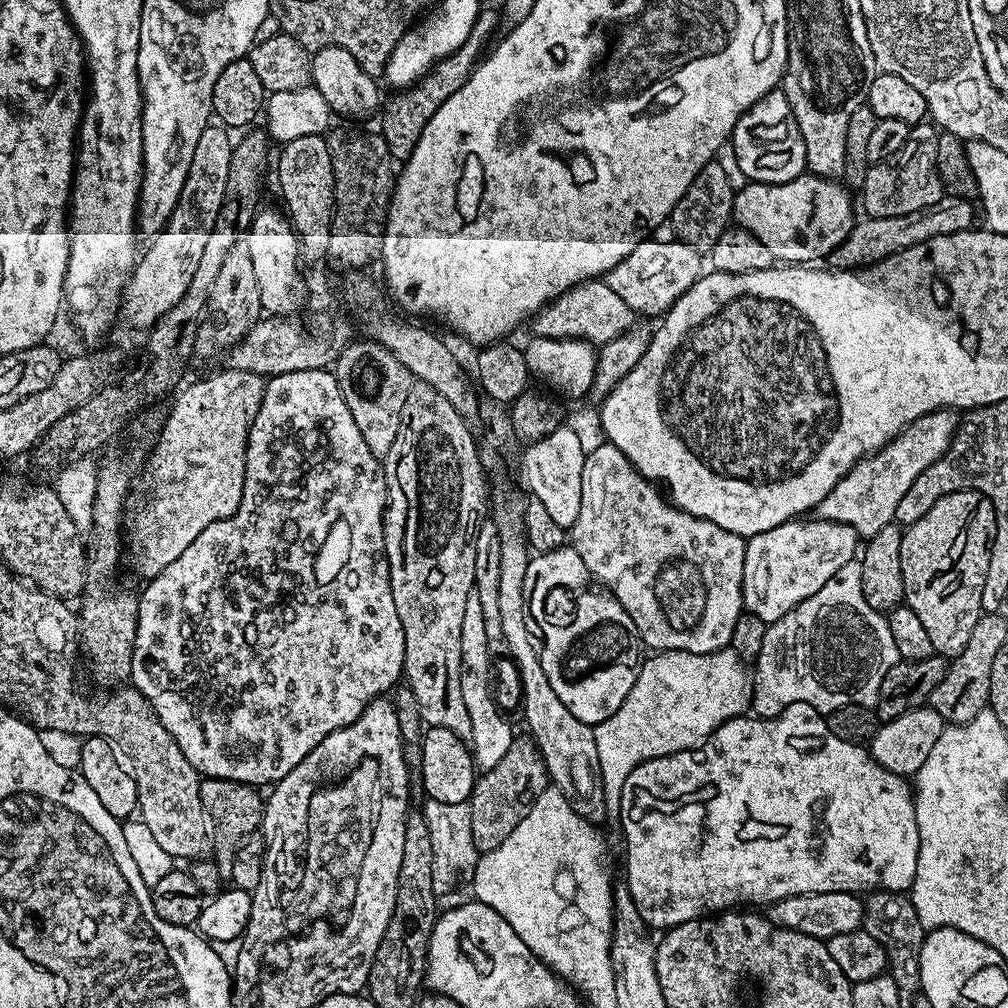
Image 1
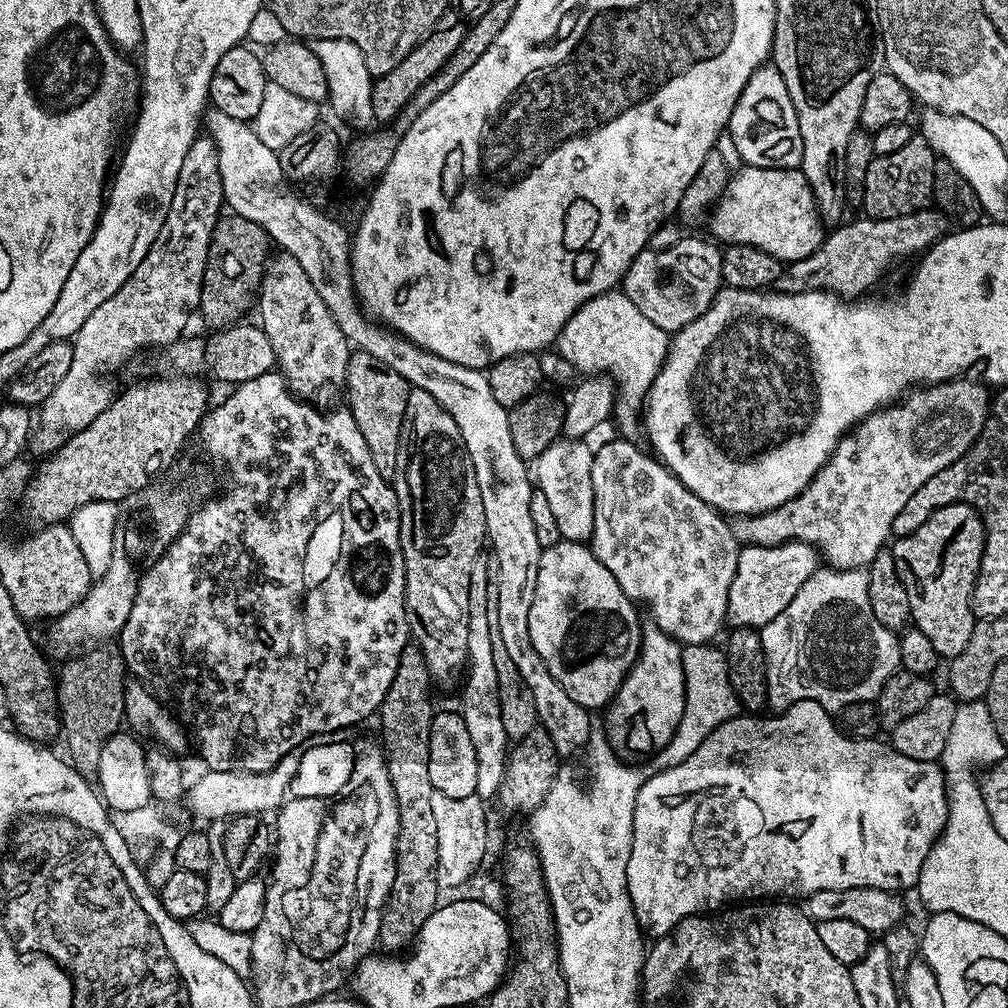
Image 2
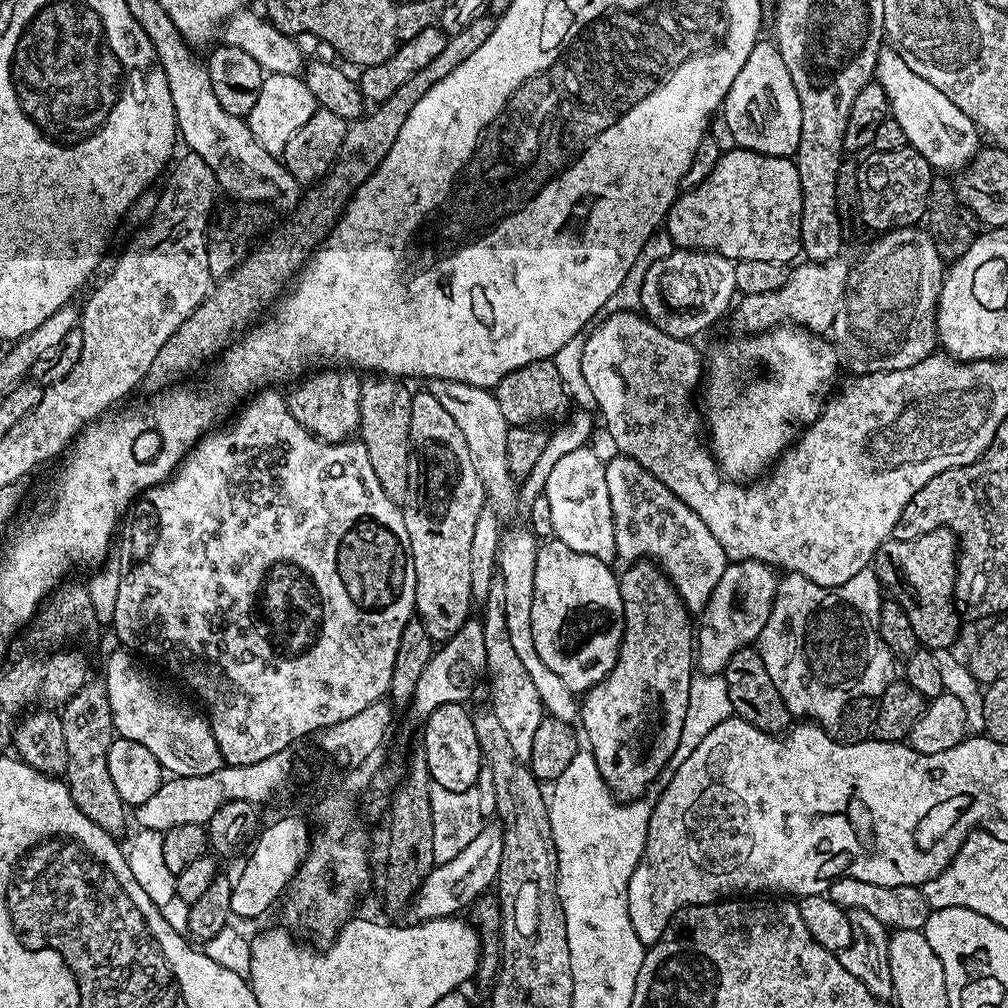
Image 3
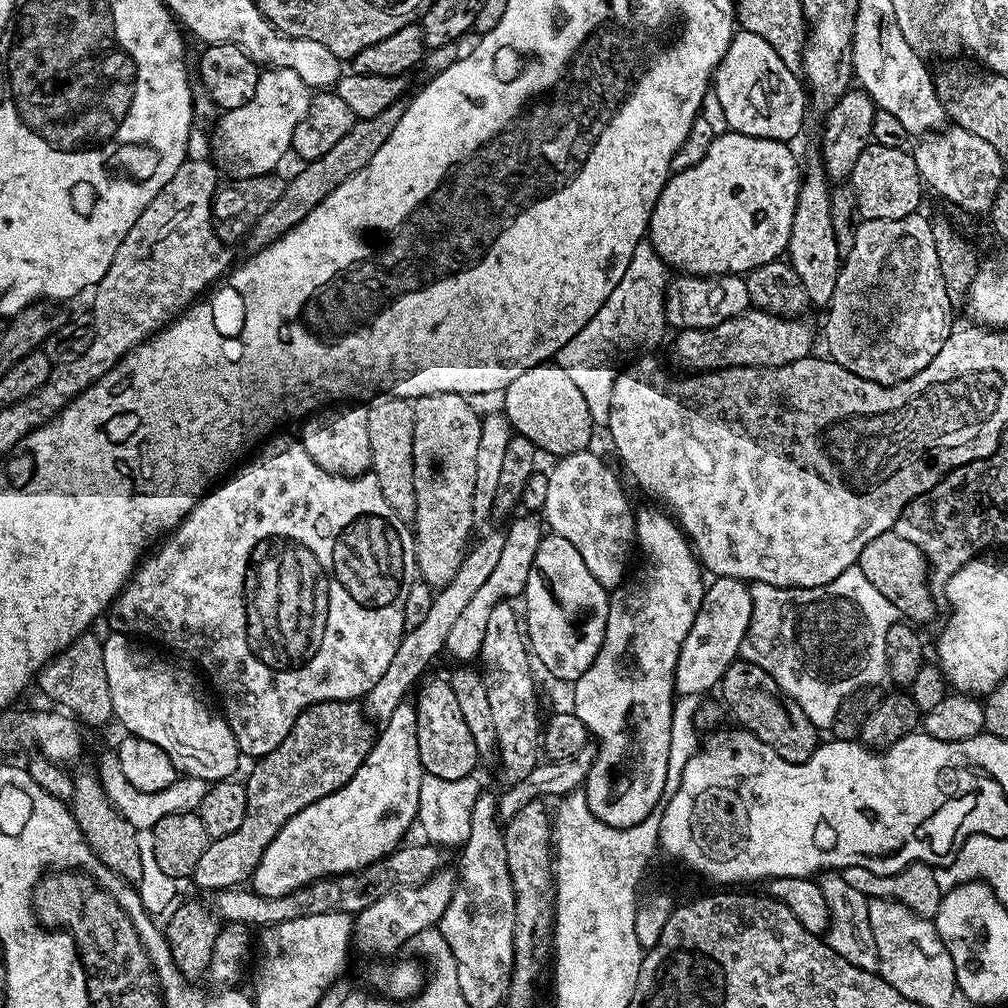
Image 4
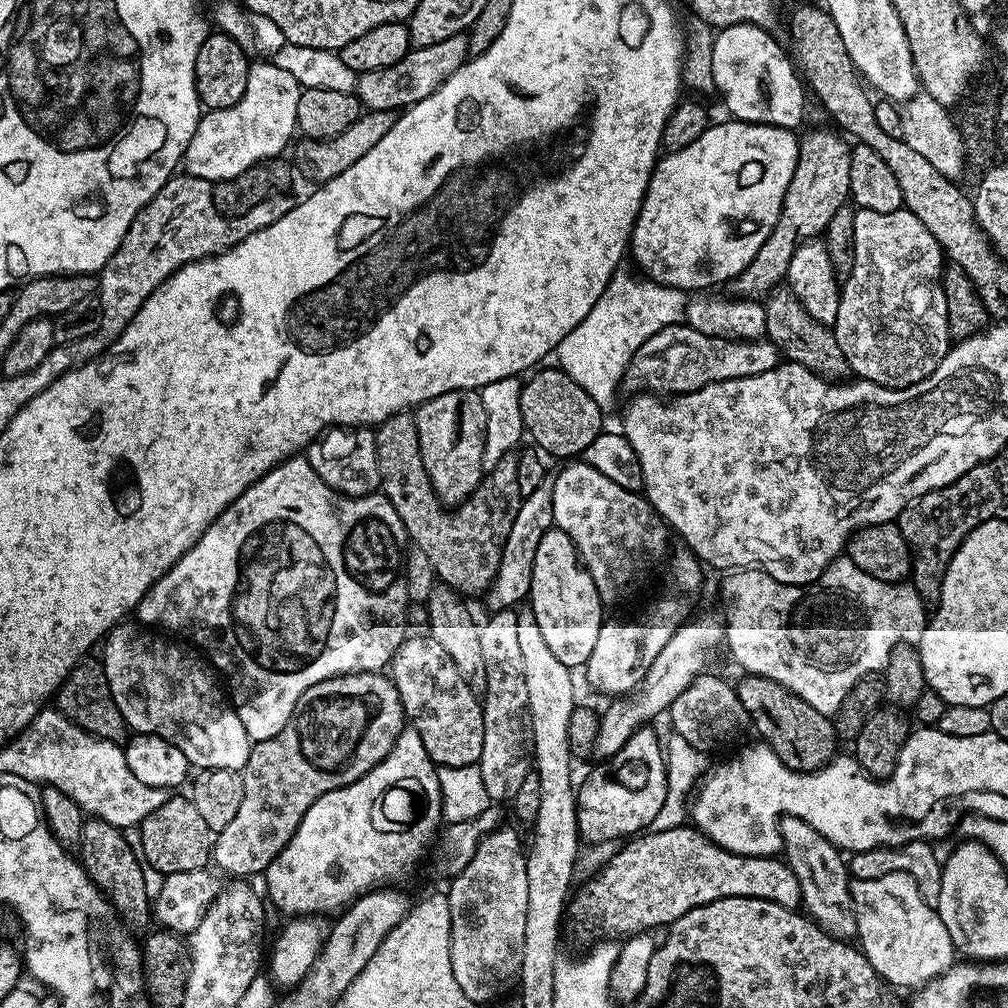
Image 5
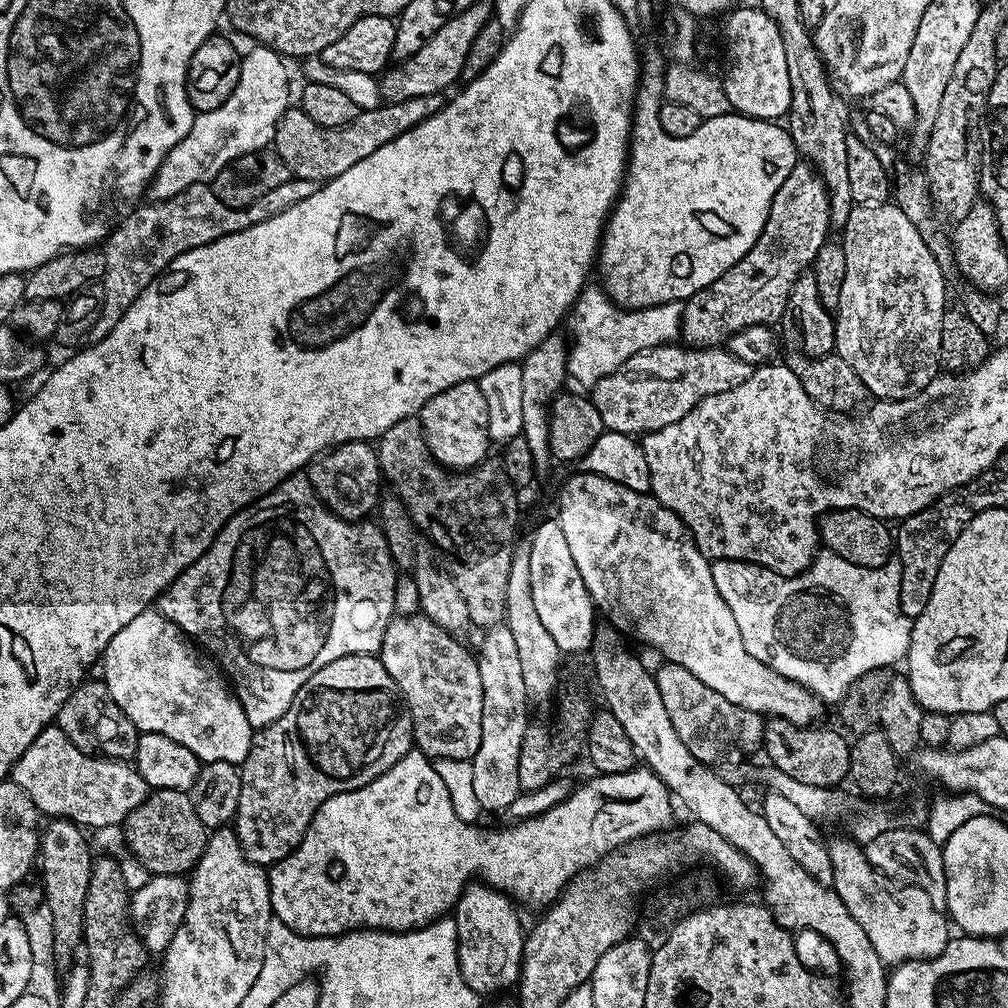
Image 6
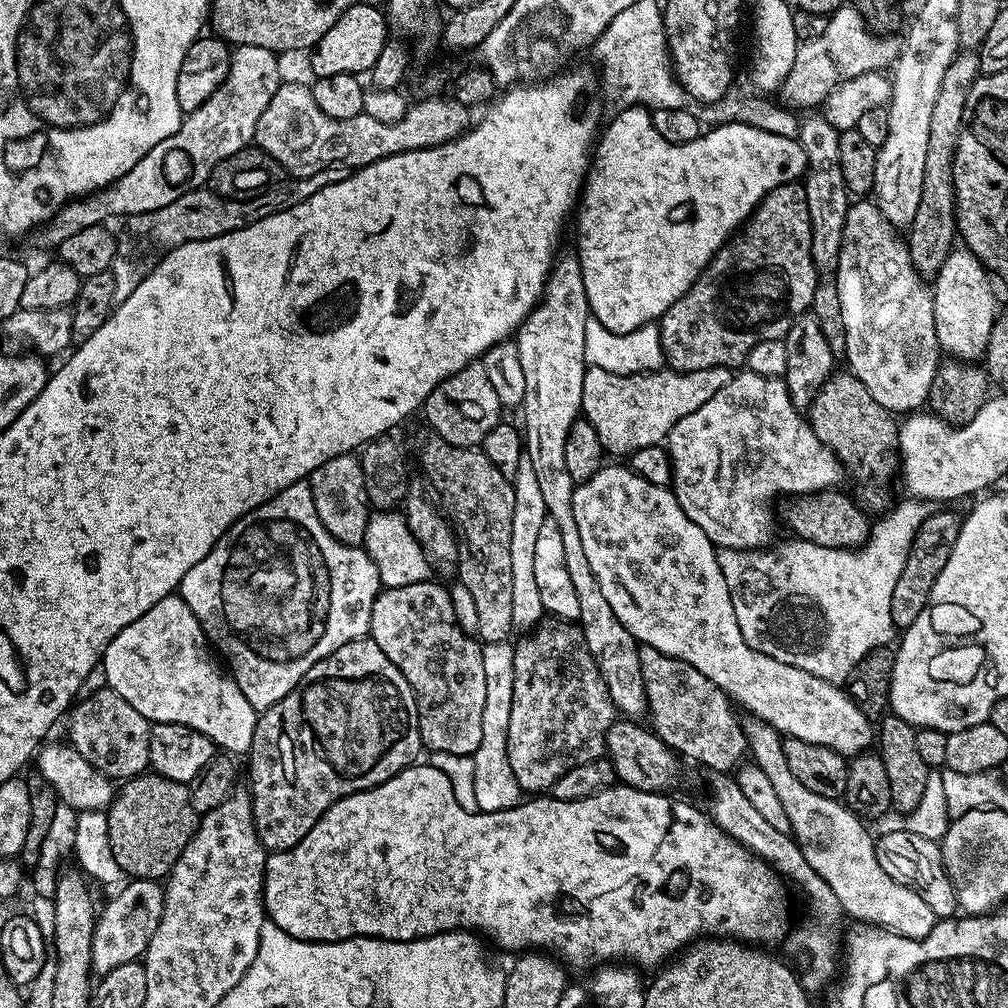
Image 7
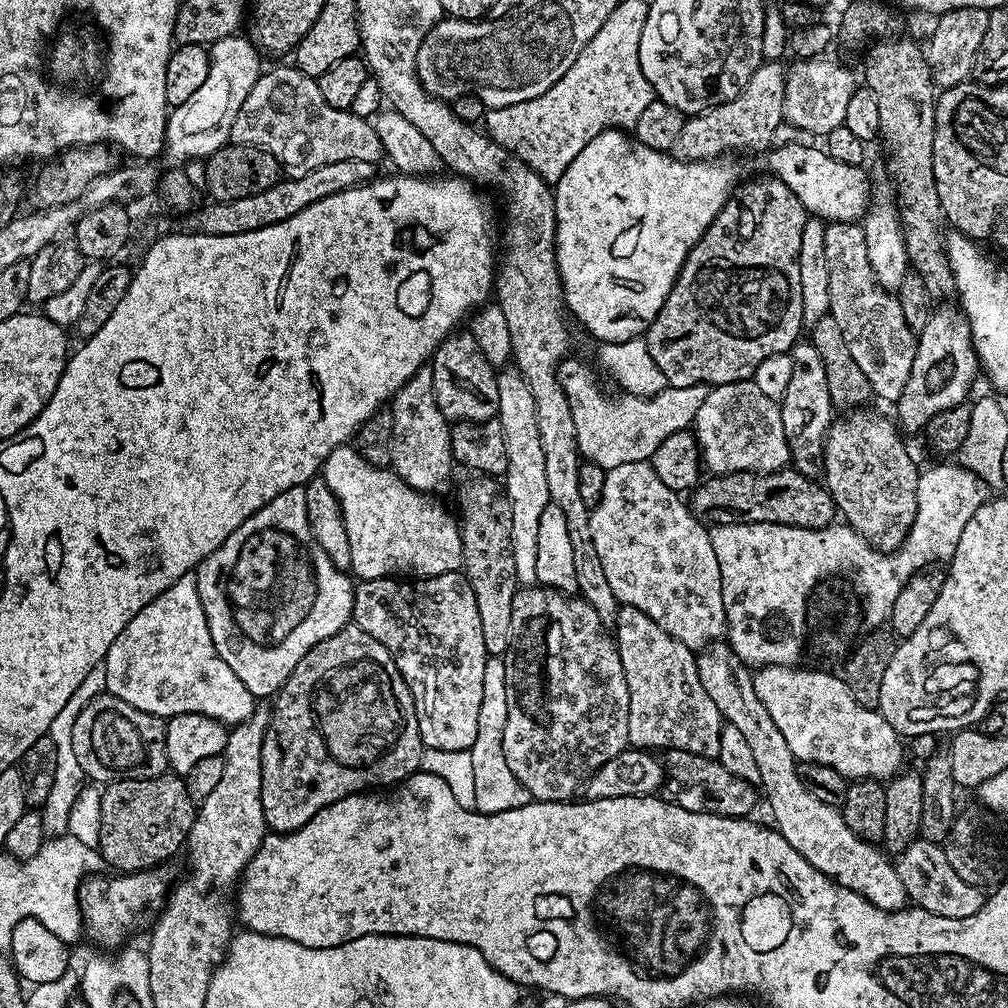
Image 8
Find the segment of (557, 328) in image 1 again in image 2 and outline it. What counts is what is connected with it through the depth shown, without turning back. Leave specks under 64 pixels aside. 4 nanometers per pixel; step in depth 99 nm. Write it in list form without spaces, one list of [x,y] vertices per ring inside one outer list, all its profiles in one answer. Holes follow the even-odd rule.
[[[622,290],[603,292],[587,300],[578,311],[573,314],[562,326],[554,348],[566,362],[570,362],[577,373],[584,376],[602,376],[611,378],[616,385],[616,404],[614,407],[614,424],[621,428],[623,435],[628,438],[635,437],[638,432],[638,421],[642,416],[642,409],[646,404],[648,391],[652,388],[654,378],[660,373],[664,359],[668,356],[669,333],[662,330],[662,326],[654,326],[634,302]]]

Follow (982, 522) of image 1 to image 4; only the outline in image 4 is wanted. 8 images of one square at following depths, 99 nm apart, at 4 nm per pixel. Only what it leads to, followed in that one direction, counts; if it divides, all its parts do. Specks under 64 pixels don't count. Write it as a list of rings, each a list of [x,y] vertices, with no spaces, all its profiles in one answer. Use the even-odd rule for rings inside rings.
[[[895,530],[878,534],[878,538],[862,546],[858,566],[862,574],[866,574],[866,578],[870,578],[874,586],[878,586],[878,590],[882,590],[882,594],[886,594],[896,602],[896,609],[901,617],[907,618],[916,626],[935,618],[938,602],[933,598],[928,585],[928,563],[922,550],[914,546],[914,542],[898,538]]]

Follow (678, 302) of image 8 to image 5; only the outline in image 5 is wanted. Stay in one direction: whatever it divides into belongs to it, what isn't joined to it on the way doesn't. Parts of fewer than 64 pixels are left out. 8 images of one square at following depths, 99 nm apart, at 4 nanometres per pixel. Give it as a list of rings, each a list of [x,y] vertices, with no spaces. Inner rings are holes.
[[[808,132],[799,137],[798,162],[794,166],[794,178],[790,178],[778,222],[770,238],[762,242],[762,250],[758,250],[746,270],[742,270],[731,281],[730,288],[736,291],[733,293],[737,297],[755,301],[767,297],[787,277],[794,250],[809,240],[817,239],[830,218],[834,218],[834,214],[838,214],[838,210],[849,203],[852,149],[843,135],[832,132]]]

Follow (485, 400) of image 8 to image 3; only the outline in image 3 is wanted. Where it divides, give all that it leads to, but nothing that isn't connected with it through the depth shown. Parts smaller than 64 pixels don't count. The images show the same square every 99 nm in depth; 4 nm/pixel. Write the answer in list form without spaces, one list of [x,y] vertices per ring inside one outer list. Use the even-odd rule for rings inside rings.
[[[427,390],[417,391],[412,397],[408,473],[410,486],[402,511],[406,534],[410,534],[410,554],[414,558],[415,615],[426,626],[426,634],[430,634],[432,641],[443,642],[463,626],[470,618],[471,612],[468,611],[474,608],[470,580],[470,546],[479,511],[486,503],[486,493],[484,484],[478,478],[478,470],[474,470],[474,462],[470,462],[470,450],[466,447],[466,438],[462,438],[462,430],[458,430],[458,422],[450,418],[449,412],[438,403],[438,398],[434,398],[434,394]]]

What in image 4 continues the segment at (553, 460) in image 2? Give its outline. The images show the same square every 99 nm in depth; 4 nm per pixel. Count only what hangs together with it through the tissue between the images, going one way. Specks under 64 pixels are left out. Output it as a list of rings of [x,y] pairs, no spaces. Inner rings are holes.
[[[592,450],[559,457],[553,464],[548,472],[543,519],[546,524],[548,519],[547,527],[555,535],[566,538],[582,554],[582,562],[602,587],[611,590],[618,583],[616,572],[627,570],[636,544],[636,518],[624,497],[624,488]]]

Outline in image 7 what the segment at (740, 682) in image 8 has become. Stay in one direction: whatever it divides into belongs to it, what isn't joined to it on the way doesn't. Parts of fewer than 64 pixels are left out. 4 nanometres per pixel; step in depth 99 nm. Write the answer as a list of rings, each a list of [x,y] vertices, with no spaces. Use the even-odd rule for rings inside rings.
[[[755,718],[745,719],[742,724],[744,736],[748,739],[747,751],[752,752],[751,759],[760,767],[762,774],[770,778],[770,783],[774,785],[774,791],[778,793],[778,799],[782,802],[782,810],[786,810],[786,818],[790,818],[792,827],[791,835],[797,844],[800,845],[802,854],[810,866],[814,866],[814,874],[834,890],[834,898],[838,898],[841,909],[845,913],[849,912],[854,916],[854,920],[863,922],[869,926],[884,928],[888,932],[893,932],[906,938],[915,940],[925,940],[934,930],[938,917],[930,906],[926,906],[926,898],[922,898],[915,888],[906,886],[902,882],[894,882],[882,866],[878,866],[878,854],[876,853],[876,842],[873,833],[864,826],[865,821],[848,808],[847,804],[840,800],[822,798],[822,794],[814,794],[814,790],[806,790],[794,774],[790,774],[790,766],[786,766],[786,754],[784,753],[784,740],[775,728],[771,728],[765,720]]]

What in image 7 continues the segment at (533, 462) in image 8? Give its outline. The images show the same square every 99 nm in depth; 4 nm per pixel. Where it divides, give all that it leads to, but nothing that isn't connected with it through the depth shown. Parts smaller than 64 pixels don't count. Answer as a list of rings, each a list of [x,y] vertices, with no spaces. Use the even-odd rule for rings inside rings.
[[[521,459],[516,475],[511,477],[514,490],[514,522],[510,526],[510,571],[513,572],[513,629],[535,629],[545,617],[542,597],[538,595],[538,582],[534,579],[534,549],[542,522],[548,519],[546,501],[542,498],[542,489],[538,486],[538,474],[534,474],[532,463]]]

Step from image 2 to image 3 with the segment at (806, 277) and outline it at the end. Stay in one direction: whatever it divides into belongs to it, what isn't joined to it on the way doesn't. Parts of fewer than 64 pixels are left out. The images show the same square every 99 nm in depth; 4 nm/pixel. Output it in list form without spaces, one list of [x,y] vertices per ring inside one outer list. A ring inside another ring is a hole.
[[[839,255],[829,260],[797,263],[788,273],[786,286],[770,290],[770,294],[741,295],[735,309],[736,316],[744,327],[741,329],[745,333],[755,334],[767,332],[770,328],[792,325],[807,328],[817,334],[827,333],[846,294],[850,264],[844,259],[843,255]]]

